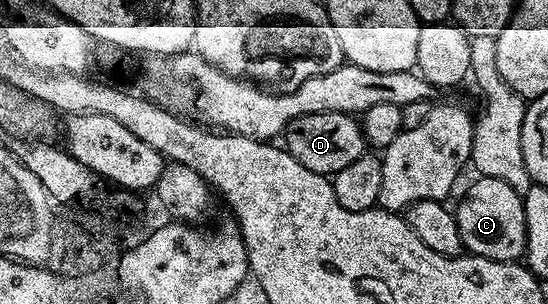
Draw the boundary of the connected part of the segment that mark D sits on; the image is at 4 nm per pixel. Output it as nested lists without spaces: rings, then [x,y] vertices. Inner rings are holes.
[[[323,112],[299,116],[288,125],[282,136],[286,151],[306,170],[312,170],[319,176],[331,177],[341,172],[350,162],[365,155],[366,141],[361,121],[355,115],[346,112]]]

